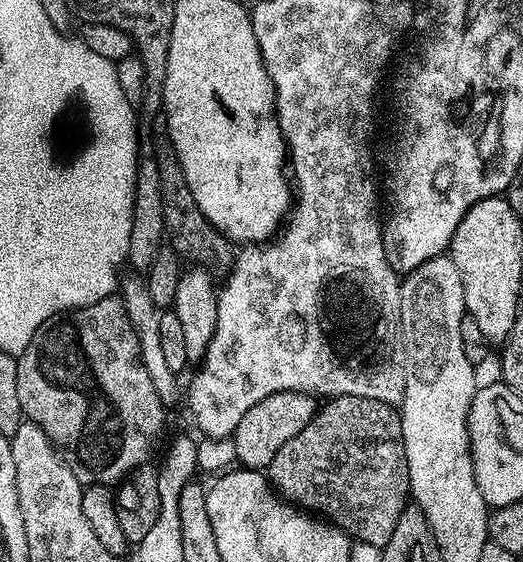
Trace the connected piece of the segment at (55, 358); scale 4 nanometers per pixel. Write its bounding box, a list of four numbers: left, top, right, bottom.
[17,296,167,487]

